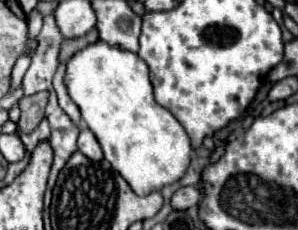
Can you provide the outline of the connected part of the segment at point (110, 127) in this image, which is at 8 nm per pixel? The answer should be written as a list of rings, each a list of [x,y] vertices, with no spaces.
[[[98,39],[66,61],[64,83],[80,107],[82,119],[96,135],[104,159],[128,181],[134,193],[162,189],[184,175],[192,155],[190,139],[178,119],[154,101],[148,65],[136,53]]]

